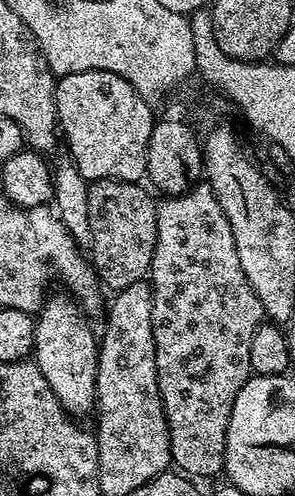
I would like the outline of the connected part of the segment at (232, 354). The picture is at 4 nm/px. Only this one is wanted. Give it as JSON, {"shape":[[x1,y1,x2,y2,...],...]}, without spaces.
{"shape":[[206,181,200,183,199,187,198,184,191,186,182,195,163,198,157,204,158,236,148,272,154,297,151,325,155,335,155,361,158,366,159,392,170,429,172,463,179,472,195,480,223,474,226,465,226,430,232,405,240,389,252,378,252,337,256,337,256,329,264,322,260,298,240,267,228,217,209,184]]}

